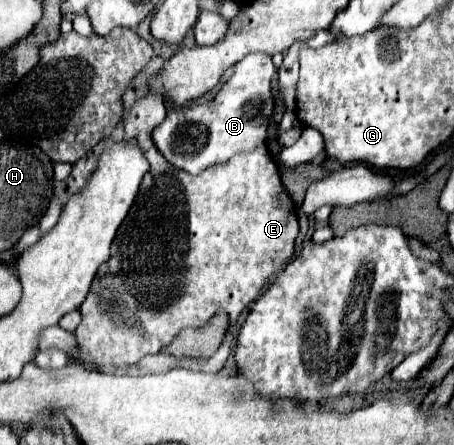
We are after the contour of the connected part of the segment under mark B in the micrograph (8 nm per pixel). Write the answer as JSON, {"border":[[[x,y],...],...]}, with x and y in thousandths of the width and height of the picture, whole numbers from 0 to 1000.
{"border":[[[548,121],[522,148],[513,171],[491,189],[469,225],[381,243],[368,265],[337,292],[337,319],[385,378],[438,391],[452,378],[491,369],[526,342],[562,337],[584,324],[593,265],[601,252],[597,175],[610,153],[588,121]]]}

